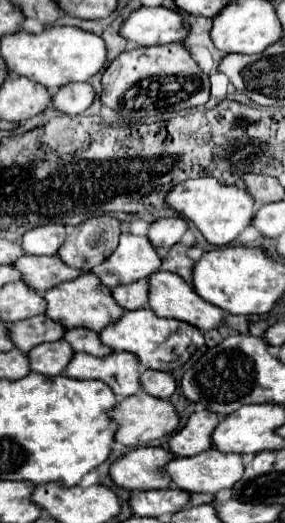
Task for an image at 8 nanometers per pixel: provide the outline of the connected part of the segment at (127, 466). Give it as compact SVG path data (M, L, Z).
M135 448L111 464L109 478L129 492L169 488L171 482L163 472L167 460L171 460L171 454L165 448Z

